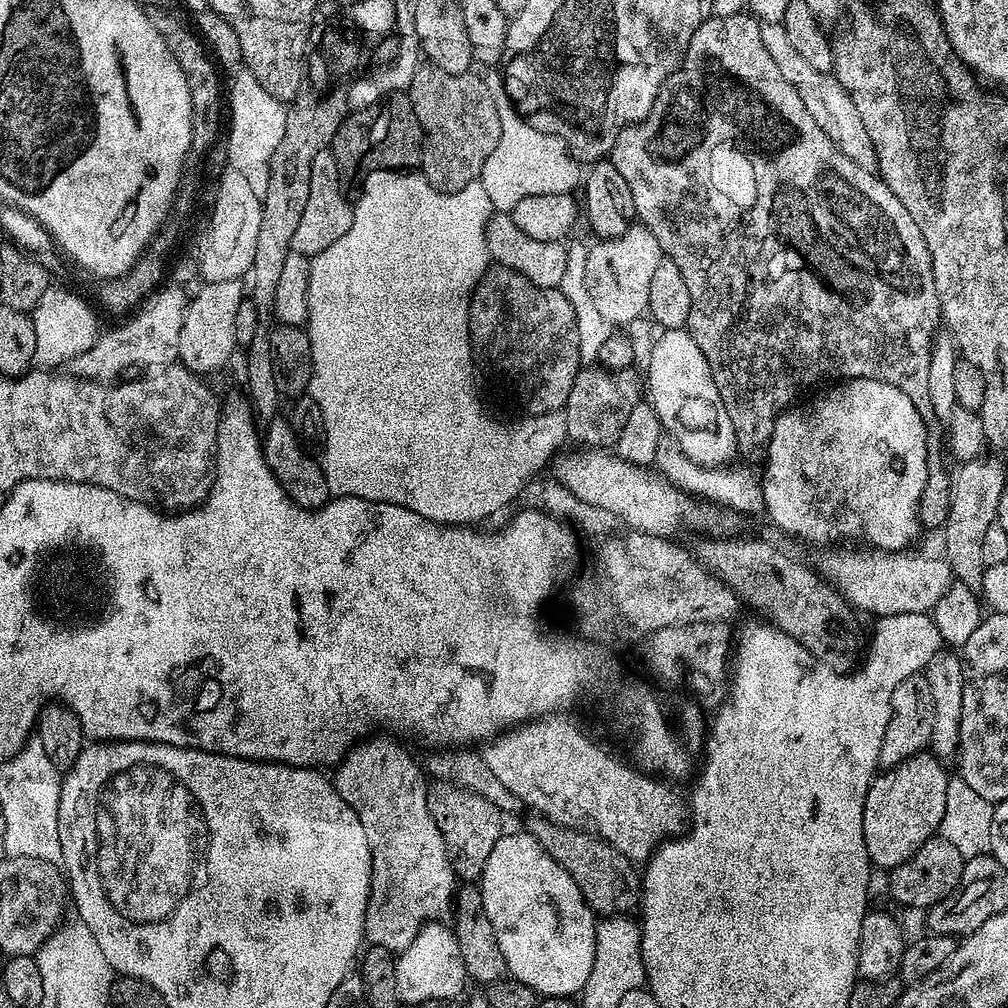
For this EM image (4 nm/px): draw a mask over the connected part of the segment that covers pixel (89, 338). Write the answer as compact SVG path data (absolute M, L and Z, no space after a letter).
M50 286L46 290L46 294L42 294L38 306L30 313L34 322L35 363L41 369L59 369L59 364L60 367L67 365L68 361L74 359L78 354L95 346L98 339L98 331L96 332L97 309L91 303L89 304L78 293L71 292L68 288Z

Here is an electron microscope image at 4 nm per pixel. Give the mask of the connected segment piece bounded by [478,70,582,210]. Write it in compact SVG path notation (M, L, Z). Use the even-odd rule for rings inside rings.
M496 70L489 72L492 73L487 73L486 79L502 118L502 138L498 138L494 154L486 158L486 166L482 166L478 183L489 195L493 209L511 210L522 198L534 194L575 193L582 184L582 168L576 157L557 136L542 134L526 123L513 108L501 73Z

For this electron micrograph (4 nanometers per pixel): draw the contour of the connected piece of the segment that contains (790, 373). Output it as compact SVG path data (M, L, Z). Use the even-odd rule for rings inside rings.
M712 14L701 19L679 68L662 86L654 106L650 106L650 114L646 114L646 118L637 124L622 129L616 135L610 153L618 174L622 174L622 178L626 178L626 186L630 186L630 198L634 198L639 223L648 228L654 238L658 238L661 253L672 260L678 270L682 270L686 290L690 290L690 318L686 328L694 342L698 342L698 350L702 350L710 366L718 394L734 426L739 455L763 457L772 437L774 422L793 403L791 400L795 398L796 391L827 376L886 382L902 390L902 394L914 402L924 421L935 421L934 406L930 406L929 364L932 342L942 317L926 238L922 238L918 222L910 218L910 210L898 202L890 186L886 186L875 171L846 158L846 154L842 154L842 150L838 150L838 146L834 146L834 142L814 122L805 103L798 98L797 91L786 82L763 46L761 25L761 21L751 14L732 17Z

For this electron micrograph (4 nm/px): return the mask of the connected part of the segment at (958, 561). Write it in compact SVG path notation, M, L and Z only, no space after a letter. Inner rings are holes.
M977 458L963 461L952 480L952 497L946 500L948 517L942 529L943 559L948 561L953 577L971 592L979 593L986 565L982 558L982 538L990 525L996 523L998 502L1006 491L1004 468L998 460Z

